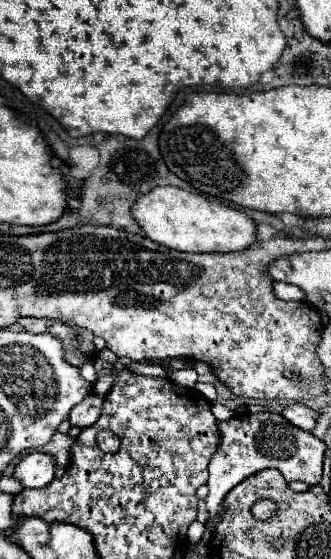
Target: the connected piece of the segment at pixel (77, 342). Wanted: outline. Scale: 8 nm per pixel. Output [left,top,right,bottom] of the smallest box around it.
[17,318,95,366]

